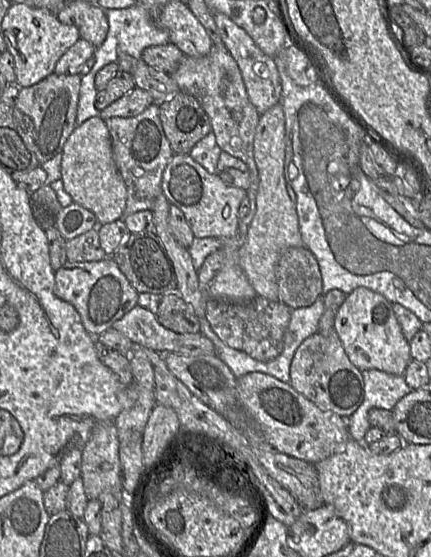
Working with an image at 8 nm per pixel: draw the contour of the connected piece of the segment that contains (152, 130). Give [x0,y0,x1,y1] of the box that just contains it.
[104,104,174,219]

